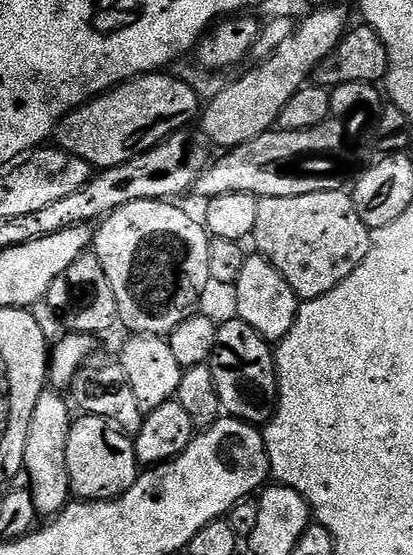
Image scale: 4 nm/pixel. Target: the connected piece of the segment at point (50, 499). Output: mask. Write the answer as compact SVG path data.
M45 389L41 397L37 397L37 405L33 409L33 417L29 421L29 437L25 437L25 457L23 471L27 475L26 482L33 497L36 516L54 517L67 506L72 498L71 478L67 464L67 446L73 422L73 407L66 398L62 399L55 389Z

